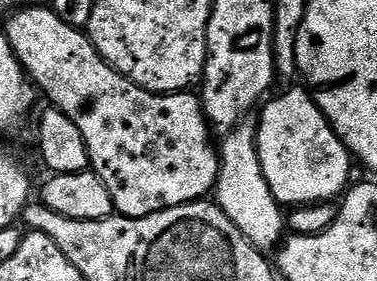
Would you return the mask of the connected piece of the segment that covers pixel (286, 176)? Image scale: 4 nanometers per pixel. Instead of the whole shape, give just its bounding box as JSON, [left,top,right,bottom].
[257,88,353,207]

